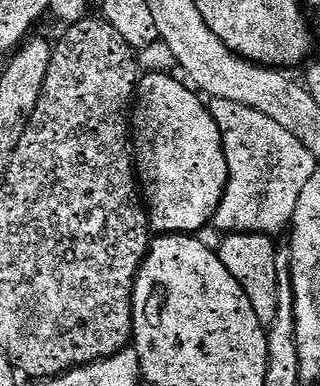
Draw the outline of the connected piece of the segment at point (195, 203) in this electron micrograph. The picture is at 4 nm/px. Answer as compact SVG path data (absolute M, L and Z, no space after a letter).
M151 73L148 77L140 76L137 81L137 96L133 101L133 112L129 117L129 133L133 138L133 161L137 166L137 181L141 186L141 197L149 206L149 221L155 225L163 235L195 235L198 229L208 228L209 222L216 214L224 195L225 178L228 176L227 161L224 157L223 144L218 126L212 121L208 106L198 101L199 98L192 90L188 89L182 80L174 81L163 73Z

